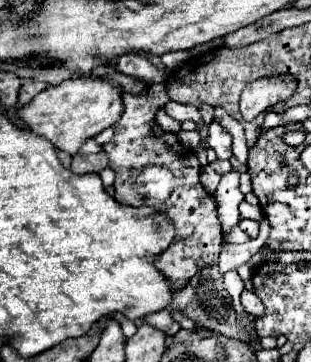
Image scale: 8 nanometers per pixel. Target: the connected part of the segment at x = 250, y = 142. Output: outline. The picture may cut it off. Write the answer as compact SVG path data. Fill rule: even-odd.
M259 115L254 119L254 121L251 121L250 123L242 123L244 130L245 130L245 137L247 141L248 148L252 148L256 141L258 140L259 134L260 134L260 127L264 120L264 115Z

